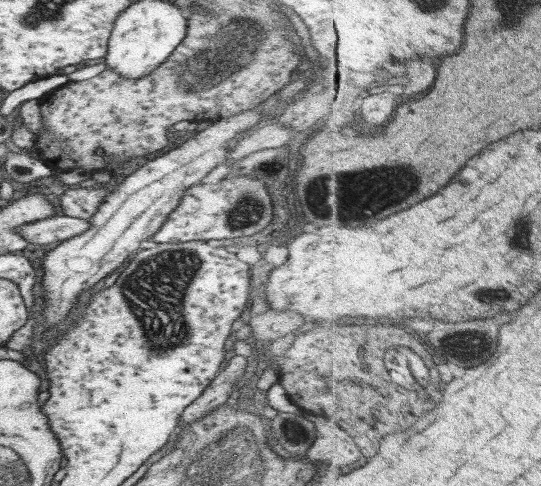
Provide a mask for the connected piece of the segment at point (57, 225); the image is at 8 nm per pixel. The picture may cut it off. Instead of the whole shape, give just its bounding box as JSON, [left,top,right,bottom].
[17,215,88,247]

